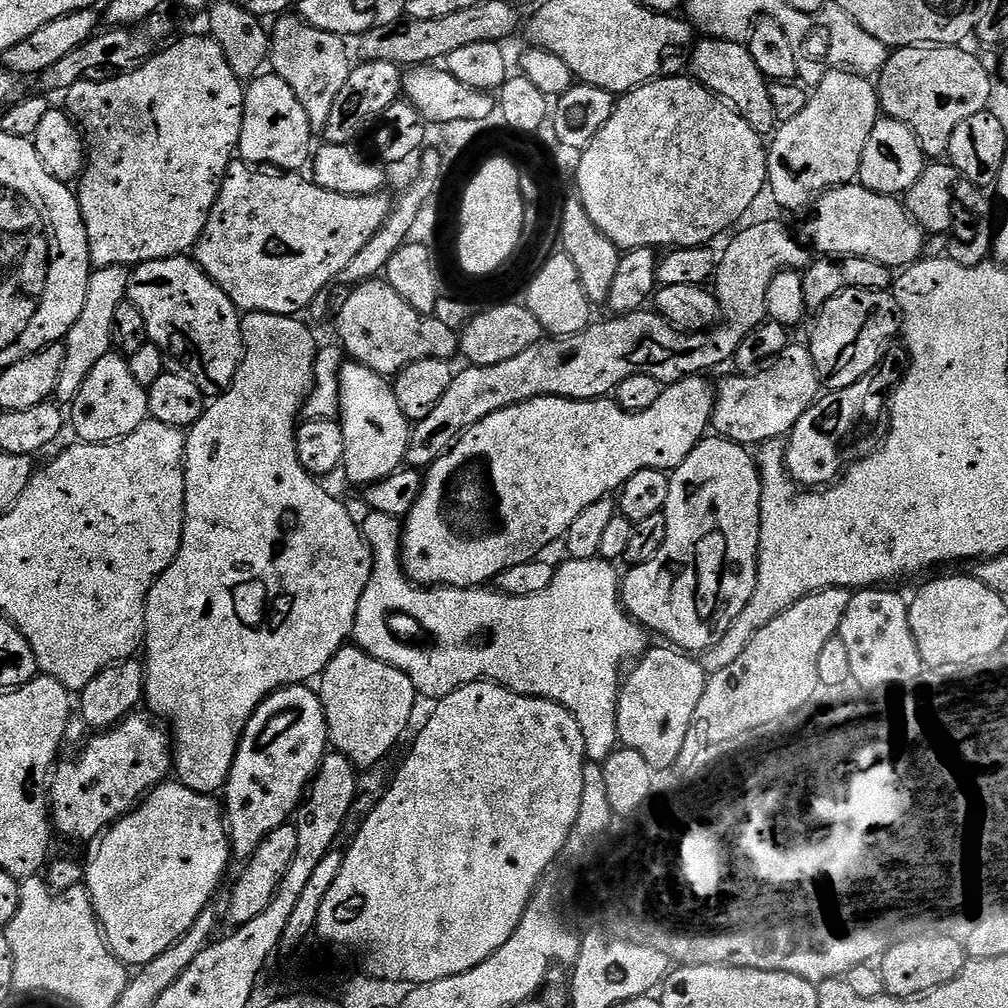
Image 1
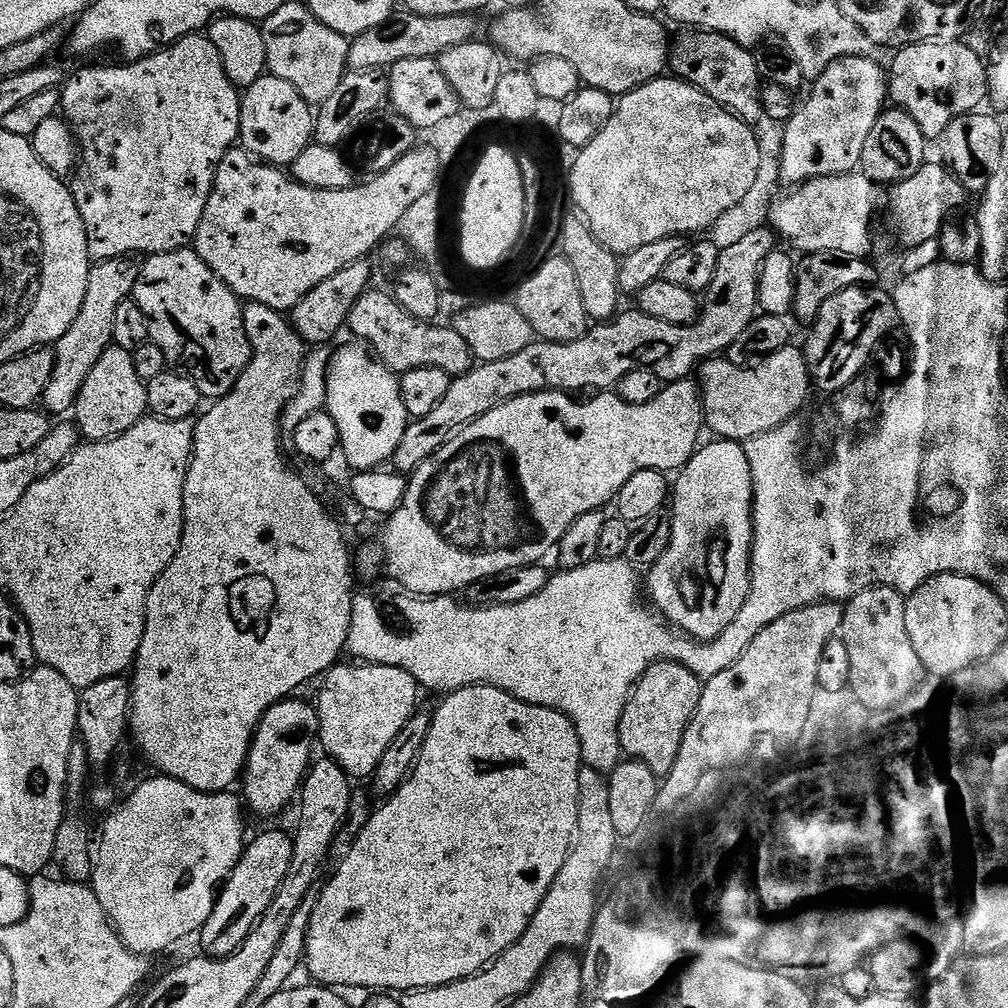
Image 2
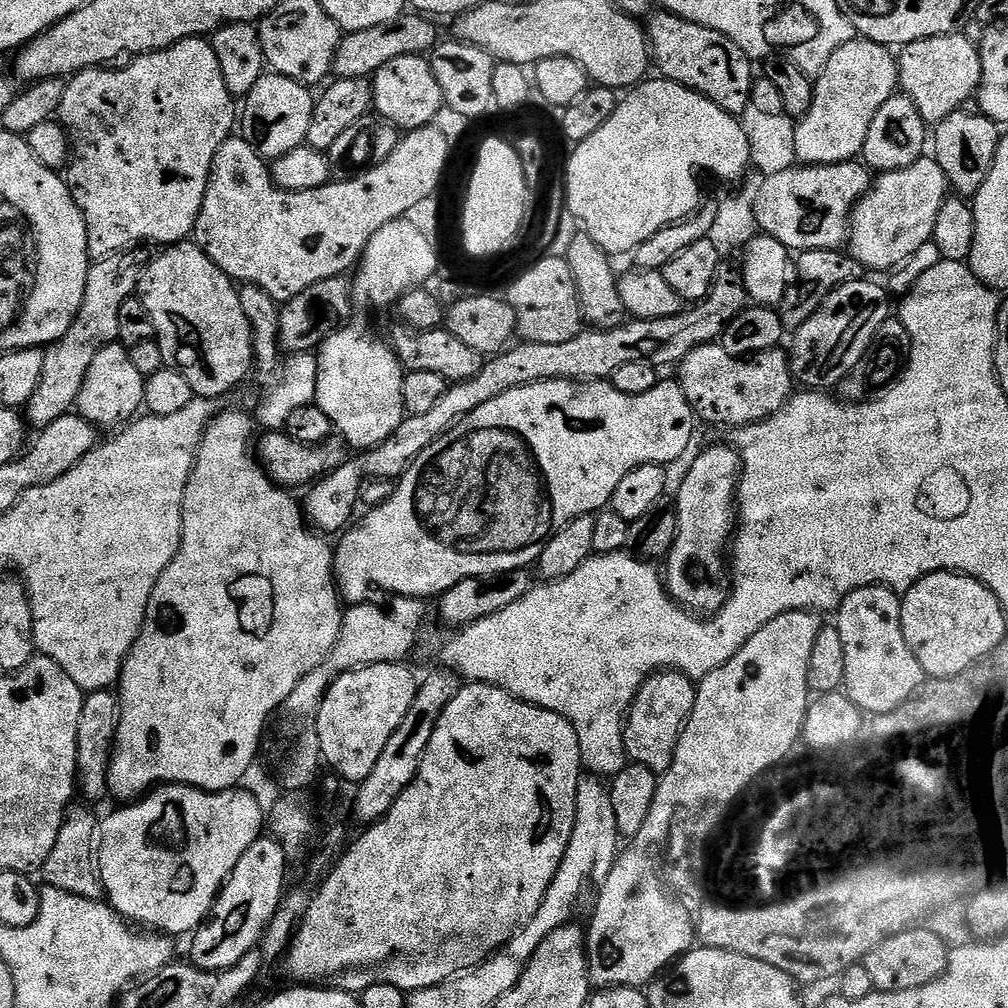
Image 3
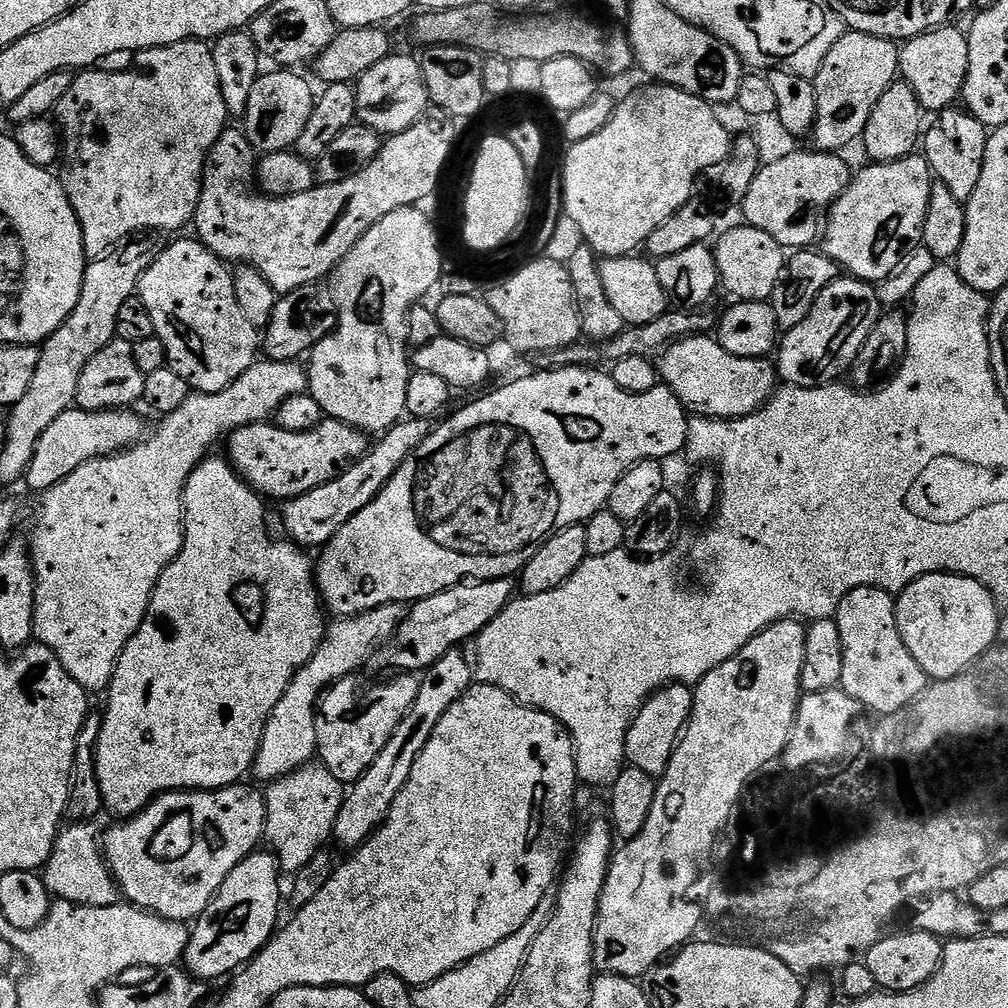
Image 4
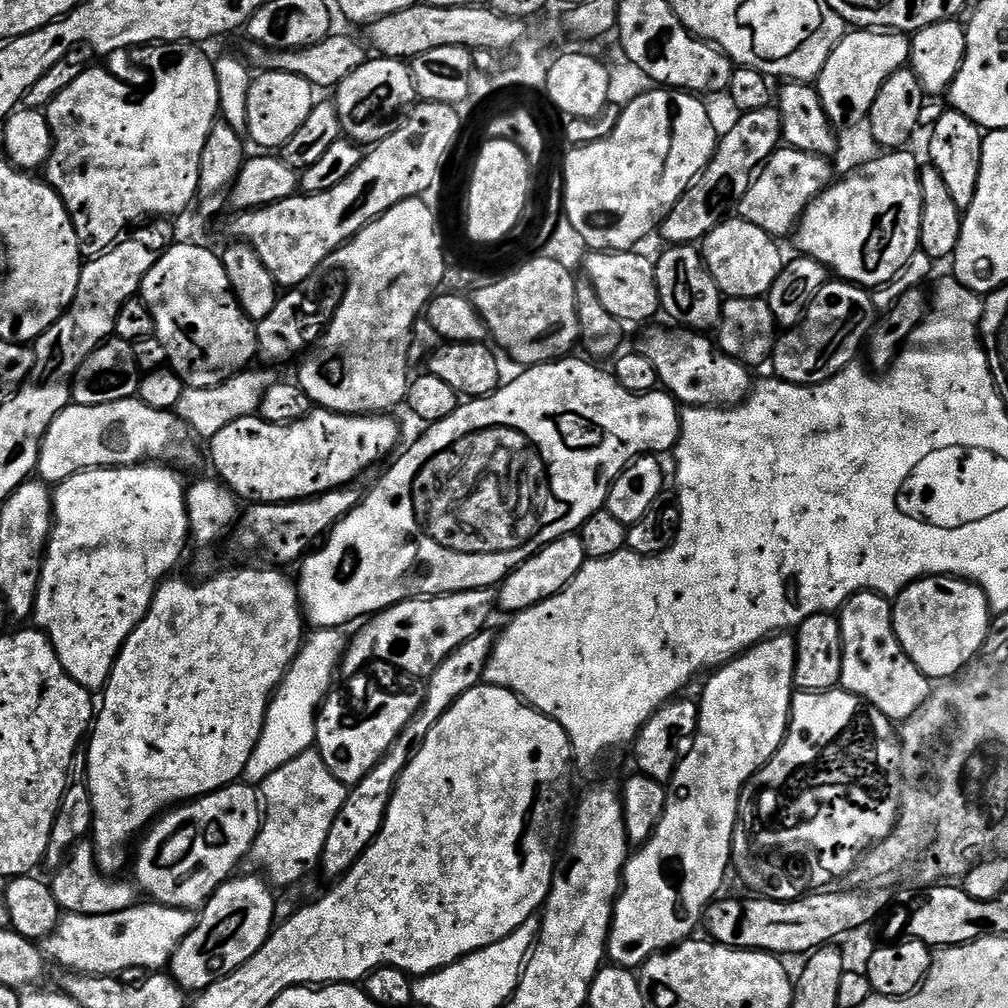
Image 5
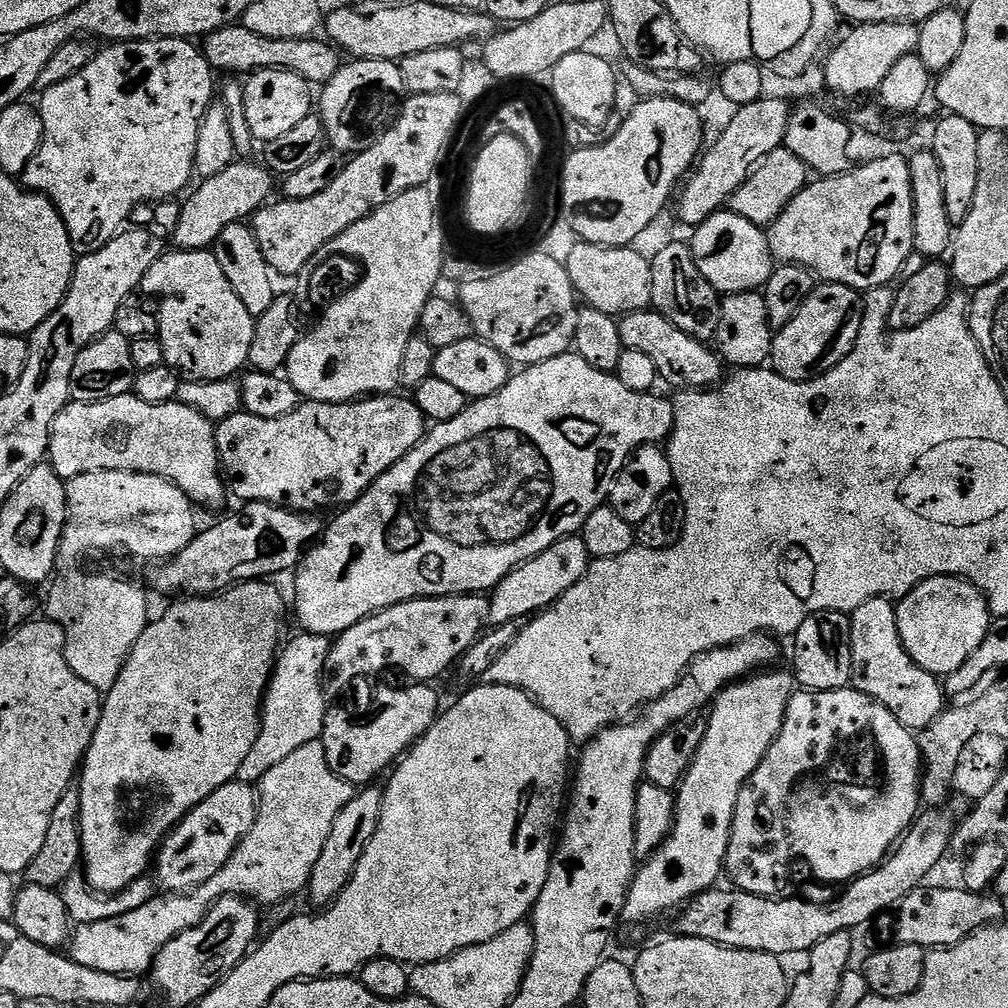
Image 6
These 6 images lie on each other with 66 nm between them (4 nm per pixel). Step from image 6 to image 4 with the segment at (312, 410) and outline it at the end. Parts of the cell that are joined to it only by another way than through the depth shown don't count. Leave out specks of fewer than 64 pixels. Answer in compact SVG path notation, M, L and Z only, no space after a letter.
M325 418L314 430L291 432L276 427L272 422L248 424L237 428L227 437L227 459L235 475L247 484L251 491L261 497L273 496L277 502L301 496L326 482L330 482L341 471L361 460L369 451L370 440L359 428L352 428L340 420Z

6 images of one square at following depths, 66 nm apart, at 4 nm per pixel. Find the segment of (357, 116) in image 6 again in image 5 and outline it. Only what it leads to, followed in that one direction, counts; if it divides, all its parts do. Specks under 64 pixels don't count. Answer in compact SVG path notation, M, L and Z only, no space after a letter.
M370 58L350 78L334 89L334 103L340 119L340 131L353 144L381 144L396 131L406 113L417 103L412 69L405 61Z

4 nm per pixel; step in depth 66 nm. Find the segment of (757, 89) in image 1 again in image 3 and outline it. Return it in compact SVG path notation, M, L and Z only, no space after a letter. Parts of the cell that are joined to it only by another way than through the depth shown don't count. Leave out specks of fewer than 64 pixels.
M663 10L657 11L647 21L646 35L655 71L657 68L660 71L657 73L663 79L678 82L710 98L731 116L739 117L749 111L752 102L754 64L737 44L730 42L730 38L718 34L718 30L698 26Z

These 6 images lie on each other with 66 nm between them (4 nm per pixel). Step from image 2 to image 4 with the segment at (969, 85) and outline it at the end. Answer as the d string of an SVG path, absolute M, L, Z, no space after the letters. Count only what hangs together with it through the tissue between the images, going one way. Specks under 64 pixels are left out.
M952 27L935 28L933 32L927 32L907 41L900 48L899 75L902 77L903 83L910 85L914 90L921 109L928 114L939 114L951 109L955 105L952 103L955 100L957 103L961 99L964 83L968 78L968 37L963 31L959 32L958 29Z

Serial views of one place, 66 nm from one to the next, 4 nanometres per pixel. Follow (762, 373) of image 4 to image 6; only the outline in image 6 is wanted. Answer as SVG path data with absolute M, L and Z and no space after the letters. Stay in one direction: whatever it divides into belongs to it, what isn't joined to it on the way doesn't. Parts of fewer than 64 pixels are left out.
M655 310L628 312L619 317L618 323L625 349L646 354L657 367L659 379L675 390L711 390L725 379L726 368L719 355L705 341L695 340L678 330L662 313Z

